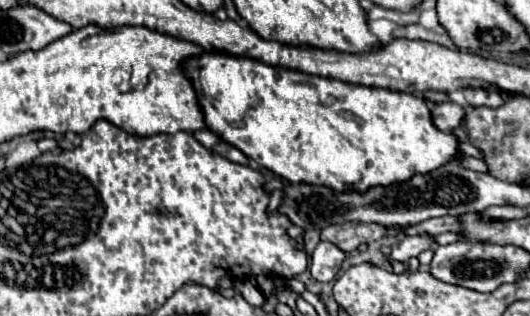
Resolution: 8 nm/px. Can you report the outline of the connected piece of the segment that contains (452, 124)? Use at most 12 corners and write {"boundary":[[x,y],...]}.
{"boundary":[[456,103],[432,107],[432,123],[440,131],[454,131],[464,117]]}

